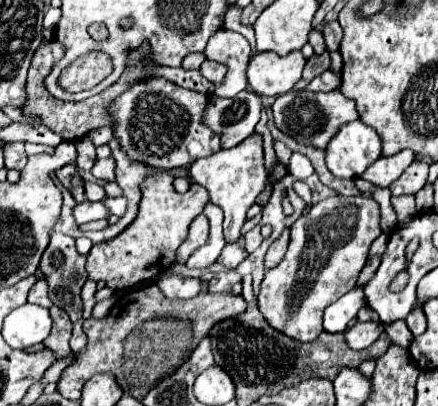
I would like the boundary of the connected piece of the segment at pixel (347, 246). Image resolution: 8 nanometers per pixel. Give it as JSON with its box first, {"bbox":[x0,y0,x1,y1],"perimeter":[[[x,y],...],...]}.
{"bbox":[257,195,381,341],"perimeter":[[[335,195],[299,217],[291,227],[291,241],[283,261],[265,273],[257,295],[259,311],[267,323],[297,339],[313,341],[323,331],[323,311],[351,291],[367,261],[371,243],[381,235],[381,211],[373,197]]]}

